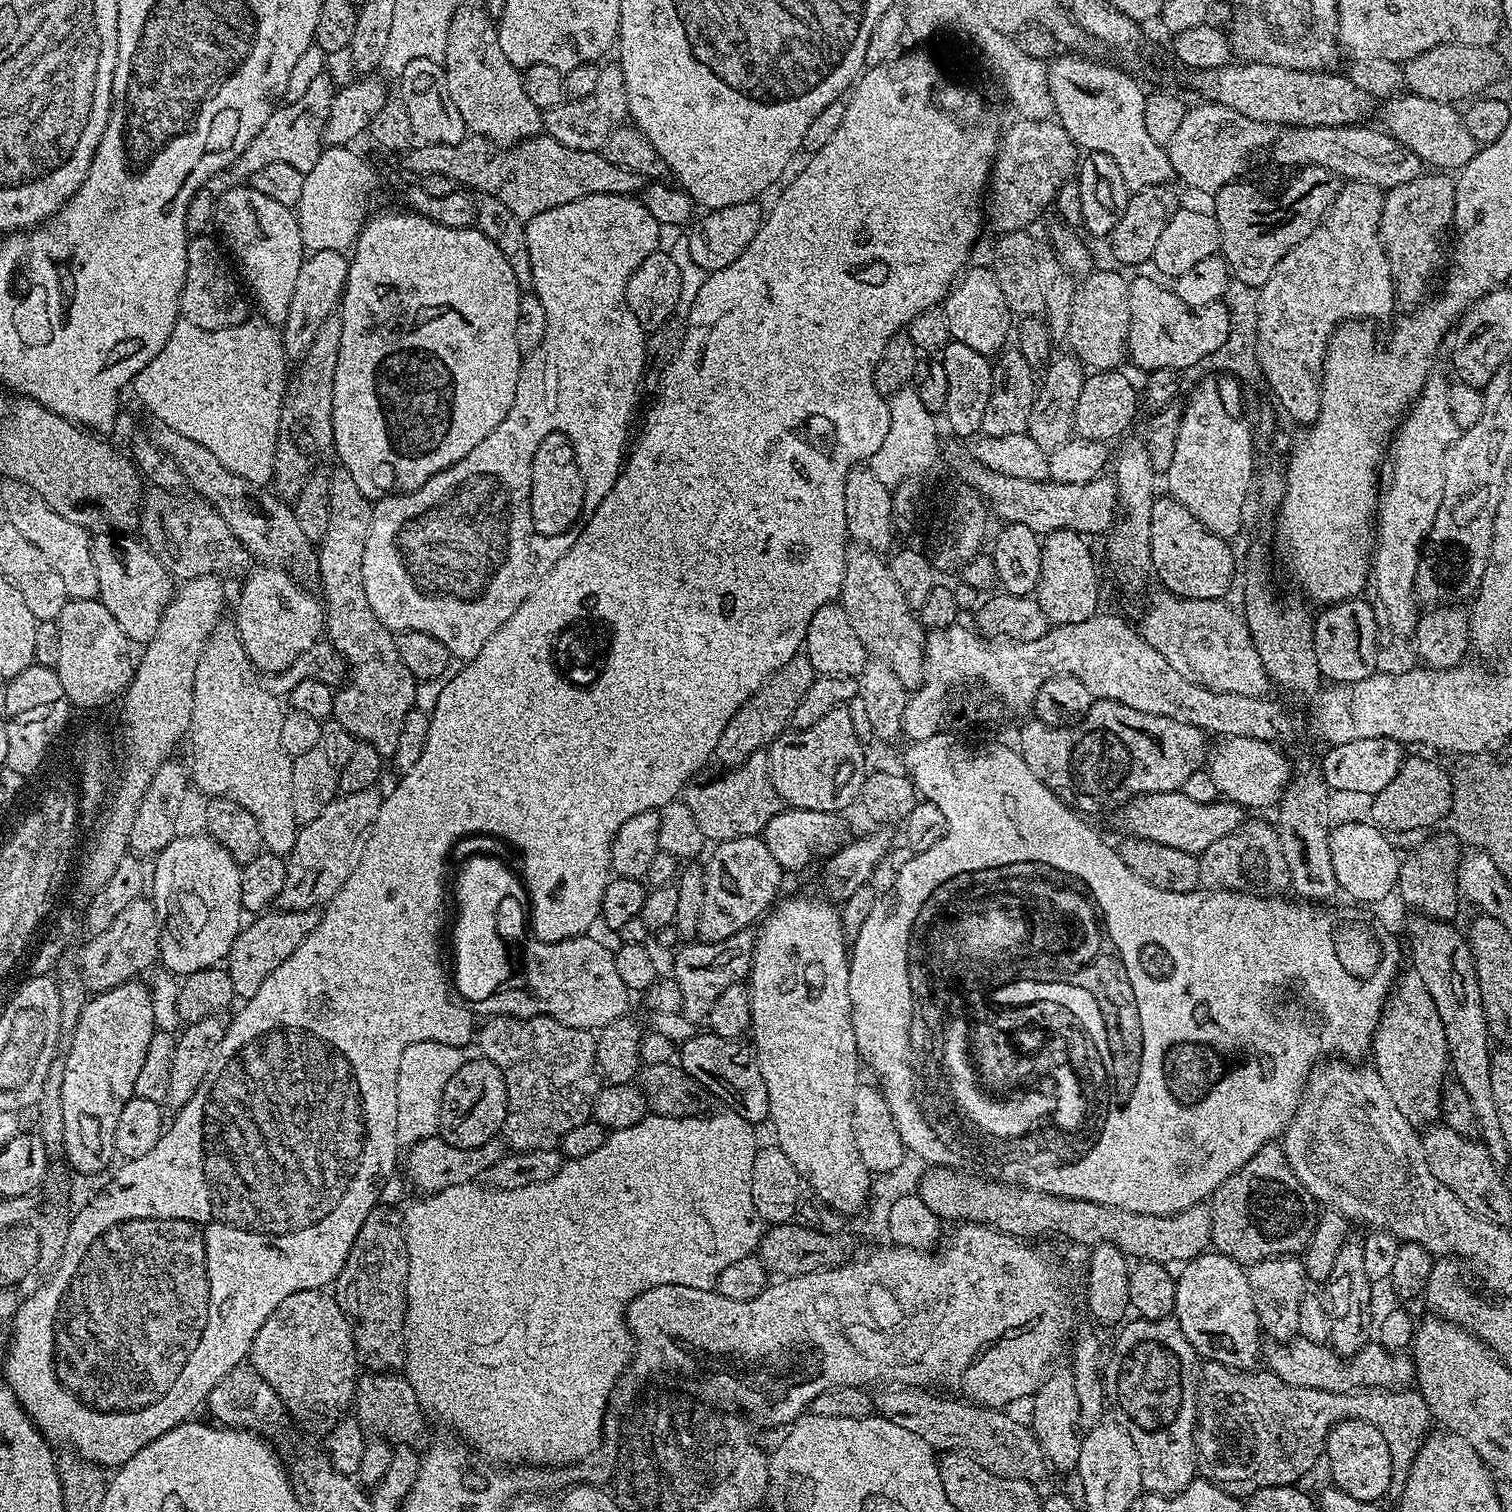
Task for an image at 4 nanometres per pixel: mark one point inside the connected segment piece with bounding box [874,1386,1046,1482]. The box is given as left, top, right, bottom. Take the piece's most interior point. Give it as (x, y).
(998, 1442)

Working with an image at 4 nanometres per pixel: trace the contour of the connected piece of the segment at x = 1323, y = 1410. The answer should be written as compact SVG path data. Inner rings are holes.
M1208 1362L1199 1369L1198 1388L1202 1393L1203 1407L1198 1412L1196 1426L1196 1462L1203 1479L1221 1486L1240 1484L1244 1494L1263 1488L1292 1486L1299 1476L1304 1476L1316 1464L1316 1459L1326 1452L1326 1441L1335 1424L1343 1420L1364 1420L1386 1438L1386 1446L1392 1455L1397 1481L1408 1479L1414 1458L1430 1435L1428 1427L1434 1424L1432 1411L1426 1406L1419 1391L1408 1386L1394 1388L1361 1388L1355 1392L1327 1392L1302 1386L1290 1386L1282 1382L1271 1370L1237 1370L1224 1364Z

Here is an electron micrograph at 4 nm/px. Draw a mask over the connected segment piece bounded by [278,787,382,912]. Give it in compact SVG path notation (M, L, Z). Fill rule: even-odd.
M370 787L354 794L337 795L314 822L297 831L294 846L286 857L286 882L282 882L282 894L278 899L281 909L289 912L319 909L342 890L346 878L352 873L358 845L371 829L380 809L382 796L376 791L375 787Z

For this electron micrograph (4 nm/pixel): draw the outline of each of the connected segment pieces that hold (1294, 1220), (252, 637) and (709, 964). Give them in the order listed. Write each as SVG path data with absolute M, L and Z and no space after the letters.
M1269 1142L1250 1158L1222 1186L1218 1186L1210 1197L1212 1213L1211 1247L1223 1256L1229 1256L1242 1266L1251 1266L1269 1260L1271 1256L1291 1256L1303 1253L1308 1247L1318 1215L1317 1201L1306 1190L1306 1186L1296 1177L1286 1154L1279 1143Z
M256 566L243 577L244 585L240 588L240 597L236 600L236 620L234 627L240 636L244 652L253 658L272 656L271 671L286 670L290 662L296 661L305 650L310 650L324 632L324 609L321 601L316 600L311 591L303 584L289 576L285 569L279 566Z
M745 930L722 942L709 944L688 942L679 949L681 952L677 954L676 961L672 964L671 975L680 991L680 1007L686 1018L697 1022L703 1021L707 1017L710 1006L718 1002L718 994L722 994L726 986L734 986L747 981L748 972L752 968L753 943L753 933Z

